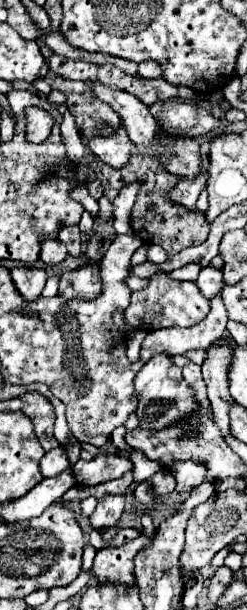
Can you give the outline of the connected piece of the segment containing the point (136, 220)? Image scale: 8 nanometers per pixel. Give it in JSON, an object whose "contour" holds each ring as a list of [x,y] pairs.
{"contour":[[[134,151],[130,161],[122,169],[104,167],[102,175],[108,177],[108,185],[114,191],[124,189],[128,183],[136,183],[136,181],[140,183],[138,199],[136,199],[134,209],[132,209],[132,231],[134,231],[134,235],[142,237],[142,241],[146,245],[158,243],[160,247],[166,249],[168,255],[174,255],[174,253],[182,251],[184,247],[198,245],[198,243],[206,241],[210,225],[208,225],[204,213],[196,211],[196,209],[186,209],[184,205],[178,205],[168,197],[168,193],[180,181],[180,177],[164,170],[164,167],[158,161],[154,161],[150,157],[144,157],[138,151]]]}

